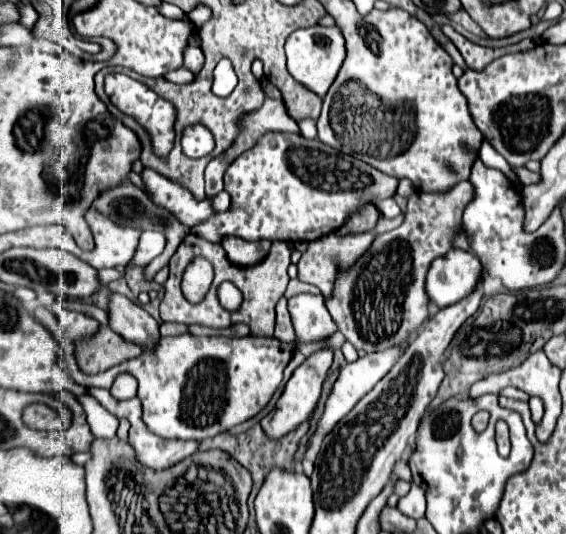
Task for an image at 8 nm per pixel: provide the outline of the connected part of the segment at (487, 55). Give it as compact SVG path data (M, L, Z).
M441 26L443 34L459 48L459 52L463 54L467 66L471 70L483 70L485 66L489 66L495 58L501 58L505 54L515 54L515 52L525 52L525 50L531 50L535 44L531 40L523 40L515 46L507 46L507 48L483 48L483 46L477 46L473 42L469 42L467 38L463 38L459 32L455 32L451 26Z

